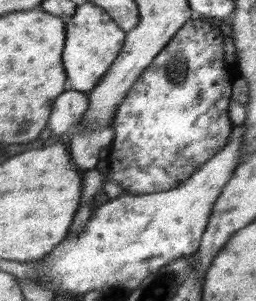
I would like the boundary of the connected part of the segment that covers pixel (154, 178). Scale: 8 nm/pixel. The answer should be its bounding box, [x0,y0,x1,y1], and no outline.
[109,17,238,195]

